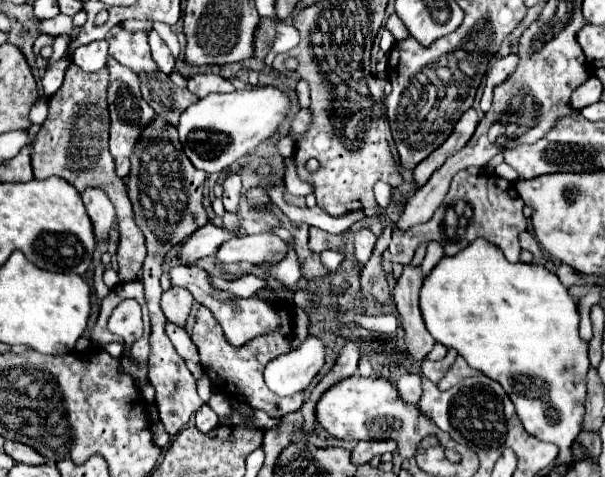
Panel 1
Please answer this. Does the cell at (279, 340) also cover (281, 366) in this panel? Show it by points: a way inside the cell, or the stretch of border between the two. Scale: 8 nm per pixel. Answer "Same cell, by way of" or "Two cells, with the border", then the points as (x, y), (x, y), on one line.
Two cells, with the border (289, 351), (289, 353), (276, 357), (276, 359), (266, 365), (263, 372), (264, 381), (268, 389), (280, 397), (292, 396), (300, 391), (305, 391)

